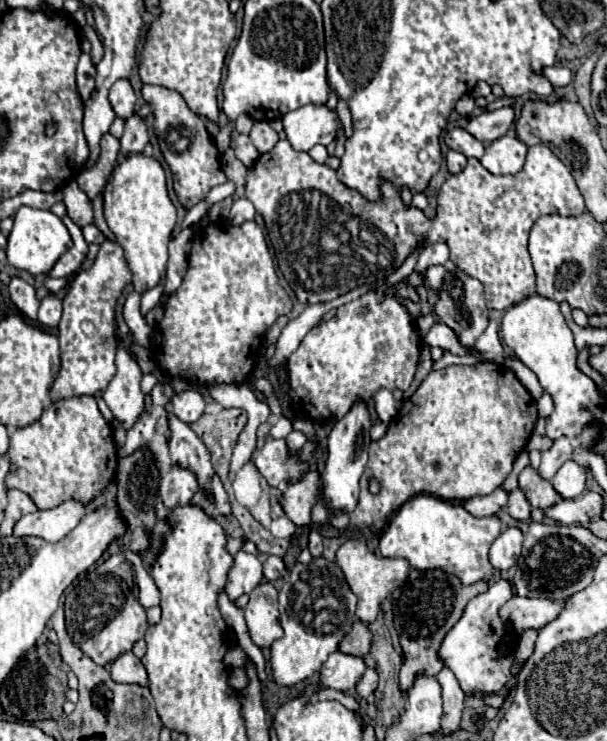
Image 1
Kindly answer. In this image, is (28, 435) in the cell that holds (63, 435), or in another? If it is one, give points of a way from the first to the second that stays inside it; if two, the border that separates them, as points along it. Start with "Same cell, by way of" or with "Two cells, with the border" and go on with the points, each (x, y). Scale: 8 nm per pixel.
Same cell, by way of (54, 455), (43, 451), (33, 435)

